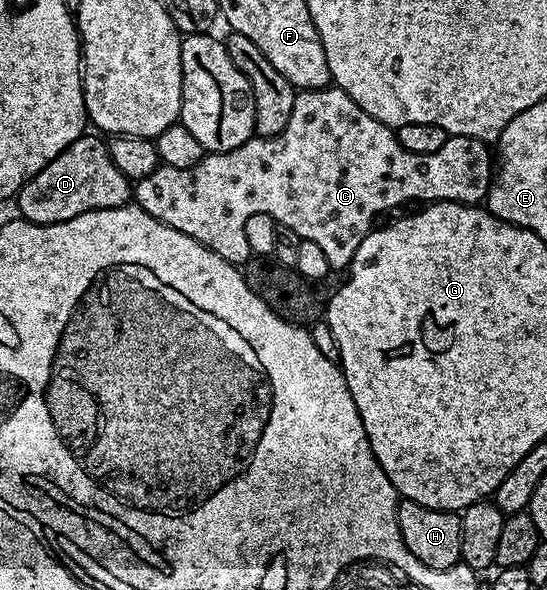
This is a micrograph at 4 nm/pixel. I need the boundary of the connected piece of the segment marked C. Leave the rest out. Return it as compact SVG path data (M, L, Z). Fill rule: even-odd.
M332 84L321 90L302 90L295 100L287 128L273 138L252 137L239 148L222 154L206 153L195 168L158 166L151 176L135 184L135 202L155 220L191 236L223 260L236 263L237 249L243 246L243 231L247 220L256 214L271 215L280 226L291 228L301 239L315 240L327 255L334 271L344 271L350 265L365 239L374 229L377 217L384 210L393 210L404 202L464 202L484 203L495 173L495 158L490 143L455 134L439 148L439 152L416 154L399 144L394 127L367 116L347 92Z

